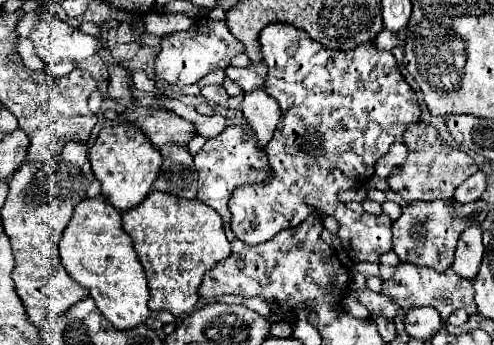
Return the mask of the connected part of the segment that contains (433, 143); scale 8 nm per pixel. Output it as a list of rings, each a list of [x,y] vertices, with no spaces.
[[[414,121],[412,125],[408,125],[404,132],[403,144],[409,151],[408,159],[390,173],[388,185],[406,201],[452,199],[458,185],[478,171],[476,161],[468,153],[454,149],[442,139],[442,135],[432,125],[424,121]]]

